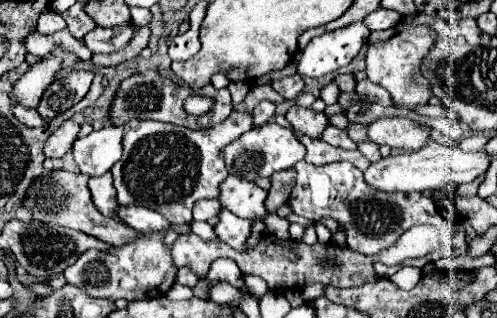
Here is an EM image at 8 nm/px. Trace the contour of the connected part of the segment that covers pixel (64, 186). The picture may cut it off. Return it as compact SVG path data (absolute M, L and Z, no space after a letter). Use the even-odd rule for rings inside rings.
M68 170L46 172L40 178L32 180L32 186L28 186L28 194L22 204L26 208L30 208L34 220L38 220L38 222L80 230L80 232L90 234L112 246L122 246L122 244L134 240L136 232L132 228L128 228L120 222L114 222L96 210L96 206L92 202L92 194L88 190L88 178L90 176L86 176L86 174L76 174L76 172L68 172Z

